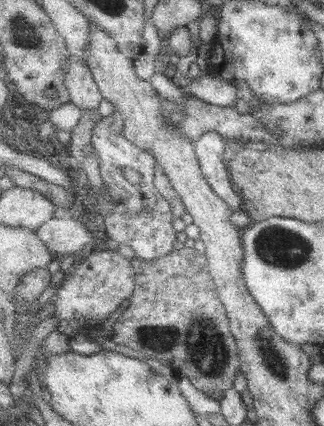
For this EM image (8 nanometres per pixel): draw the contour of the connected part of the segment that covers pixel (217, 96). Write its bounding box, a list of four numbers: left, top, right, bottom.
[188,76,240,108]

